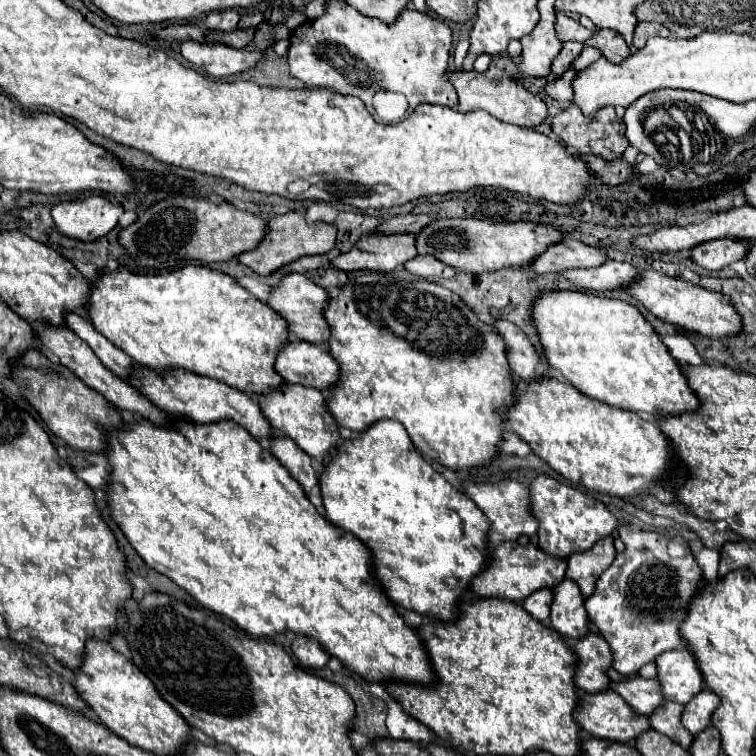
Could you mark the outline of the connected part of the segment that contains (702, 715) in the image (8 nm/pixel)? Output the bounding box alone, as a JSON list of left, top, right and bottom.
[680,688,720,734]

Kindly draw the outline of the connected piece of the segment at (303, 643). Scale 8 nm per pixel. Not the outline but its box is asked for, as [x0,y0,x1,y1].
[292,634,330,668]

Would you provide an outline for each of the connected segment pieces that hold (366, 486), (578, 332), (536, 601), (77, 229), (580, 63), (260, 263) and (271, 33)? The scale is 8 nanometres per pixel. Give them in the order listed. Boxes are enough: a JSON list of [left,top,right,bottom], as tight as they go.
[[318,420,488,620],[530,290,700,416],[524,588,552,622],[52,196,122,242],[574,46,602,70],[238,212,336,276],[246,22,290,50]]

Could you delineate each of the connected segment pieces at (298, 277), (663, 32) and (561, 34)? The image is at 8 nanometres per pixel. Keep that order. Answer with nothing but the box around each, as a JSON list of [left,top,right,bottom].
[[266,274,328,348],[632,22,672,50],[554,12,596,44]]

